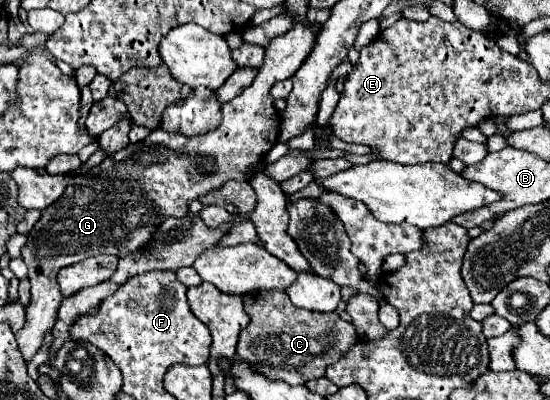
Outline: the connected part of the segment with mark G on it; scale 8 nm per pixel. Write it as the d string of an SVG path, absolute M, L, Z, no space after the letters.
M296 23L288 33L280 35L278 39L272 39L272 43L264 55L264 63L258 69L252 85L246 87L242 91L242 95L238 95L230 103L222 105L222 125L218 125L218 129L214 129L212 133L198 135L198 137L186 137L186 135L156 129L142 143L128 145L126 149L118 151L116 155L106 157L88 175L70 179L62 199L58 199L58 203L52 203L50 207L46 207L46 211L42 211L42 217L32 227L32 231L28 233L28 241L22 247L22 259L28 265L28 279L32 283L32 289L30 289L30 303L26 307L26 323L16 333L16 341L18 341L18 347L26 361L30 361L38 353L38 349L42 347L44 335L56 323L56 313L62 303L56 275L62 267L74 265L82 259L88 259L88 257L94 257L100 253L116 255L116 257L134 253L136 249L146 245L146 241L150 239L150 233L154 233L154 229L158 227L158 223L162 219L188 215L190 199L198 199L198 195L222 187L222 183L226 183L228 179L244 181L246 171L252 165L260 163L262 157L266 157L266 153L278 143L278 127L280 127L280 117L272 105L274 99L270 95L270 89L276 81L288 79L298 71L298 67L302 65L302 61L308 57L308 53L314 47L318 29L320 29L320 25L304 27L304 25Z

